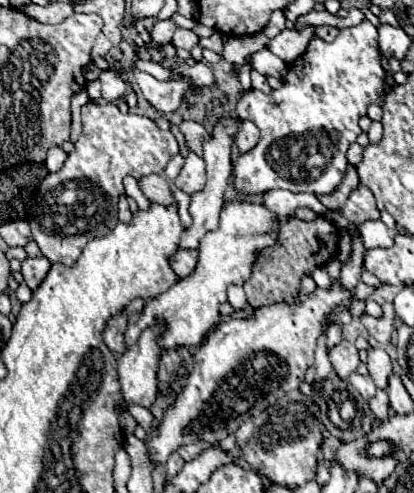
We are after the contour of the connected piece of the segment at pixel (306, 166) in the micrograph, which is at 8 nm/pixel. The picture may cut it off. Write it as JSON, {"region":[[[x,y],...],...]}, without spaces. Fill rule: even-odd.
{"region":[[[364,20],[358,26],[340,30],[334,42],[312,38],[306,52],[294,64],[288,66],[286,88],[274,90],[272,96],[266,96],[260,90],[250,90],[238,102],[238,116],[242,120],[254,122],[260,128],[262,136],[256,148],[242,154],[234,164],[236,188],[242,194],[262,194],[274,188],[286,188],[290,192],[312,192],[316,196],[334,192],[340,186],[348,168],[346,160],[348,146],[356,142],[360,134],[358,120],[366,114],[368,104],[384,106],[384,96],[390,92],[390,88],[386,86],[388,86],[388,72],[382,68],[378,32],[372,22]],[[306,146],[312,146],[308,150],[318,154],[306,156]]]}

